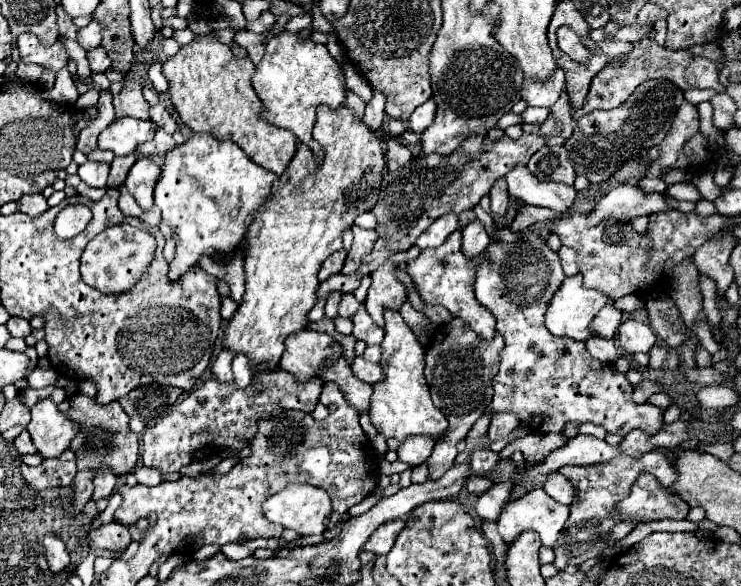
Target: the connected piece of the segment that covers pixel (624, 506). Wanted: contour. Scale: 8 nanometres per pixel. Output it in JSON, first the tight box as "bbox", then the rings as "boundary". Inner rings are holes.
{"bbox":[616,473,690,521],"boundary":[[[640,473],[634,481],[630,495],[616,503],[622,521],[660,521],[660,519],[686,519],[690,507],[678,497],[660,487],[654,475]]]}

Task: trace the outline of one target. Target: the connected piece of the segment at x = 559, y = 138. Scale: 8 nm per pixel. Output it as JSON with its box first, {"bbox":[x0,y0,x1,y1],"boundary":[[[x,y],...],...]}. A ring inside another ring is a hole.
{"bbox":[540,93,576,145],"boundary":[[[562,93],[560,99],[550,107],[548,119],[540,125],[540,135],[546,139],[546,145],[562,145],[572,135],[576,123],[572,119],[572,107],[568,95]]]}

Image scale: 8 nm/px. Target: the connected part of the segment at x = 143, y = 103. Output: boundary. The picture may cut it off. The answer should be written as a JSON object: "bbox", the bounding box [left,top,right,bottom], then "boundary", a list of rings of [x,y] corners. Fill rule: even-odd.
{"bbox":[114,79,148,119],"boundary":[[[124,79],[124,87],[118,95],[114,95],[116,117],[134,117],[148,119],[148,101],[142,95],[142,83],[134,79]]]}

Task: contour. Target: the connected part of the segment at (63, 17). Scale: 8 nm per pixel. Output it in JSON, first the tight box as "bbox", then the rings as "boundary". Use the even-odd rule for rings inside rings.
{"bbox":[56,5,76,37],"boundary":[[[60,5],[56,7],[56,15],[58,15],[58,33],[62,35],[62,37],[76,37],[76,27],[74,27],[74,23],[72,23],[72,17],[68,17],[66,13],[64,13],[64,9],[60,9]]]}

